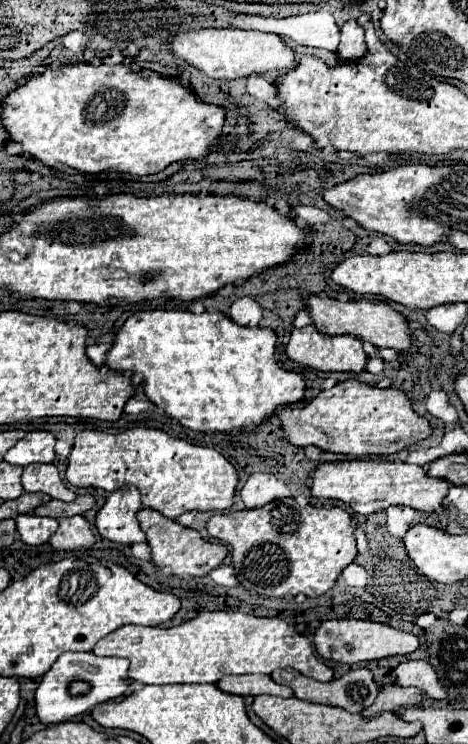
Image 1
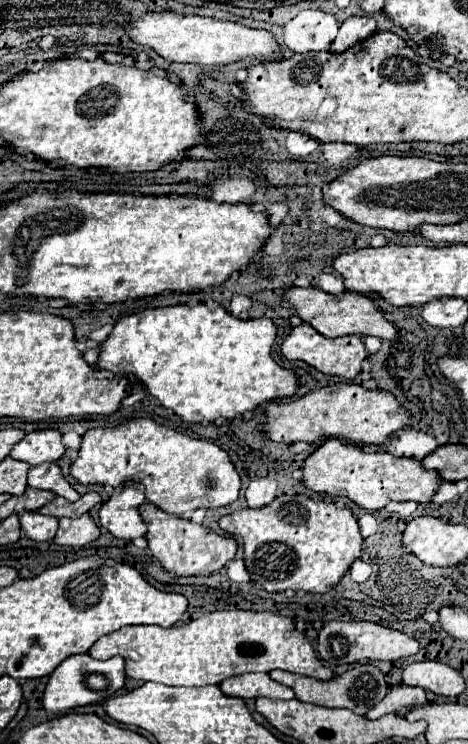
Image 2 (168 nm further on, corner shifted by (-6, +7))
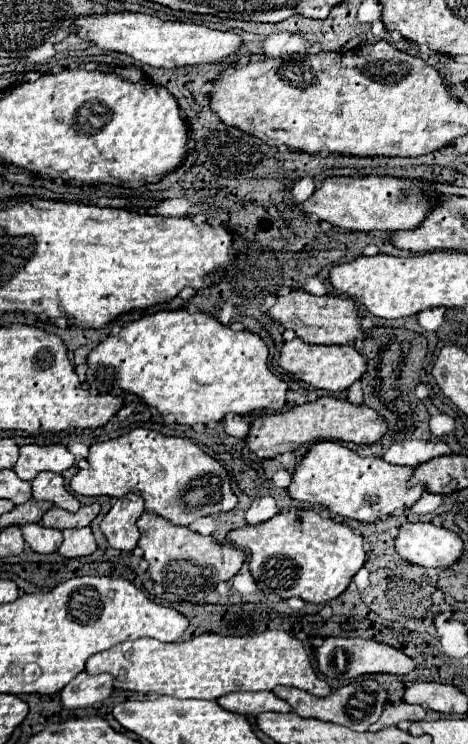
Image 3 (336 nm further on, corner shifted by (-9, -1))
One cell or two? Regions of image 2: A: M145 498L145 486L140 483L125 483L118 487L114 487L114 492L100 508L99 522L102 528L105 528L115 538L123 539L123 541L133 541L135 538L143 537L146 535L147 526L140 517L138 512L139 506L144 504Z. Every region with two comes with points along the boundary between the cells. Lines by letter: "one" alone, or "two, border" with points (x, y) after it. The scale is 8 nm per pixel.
A: one

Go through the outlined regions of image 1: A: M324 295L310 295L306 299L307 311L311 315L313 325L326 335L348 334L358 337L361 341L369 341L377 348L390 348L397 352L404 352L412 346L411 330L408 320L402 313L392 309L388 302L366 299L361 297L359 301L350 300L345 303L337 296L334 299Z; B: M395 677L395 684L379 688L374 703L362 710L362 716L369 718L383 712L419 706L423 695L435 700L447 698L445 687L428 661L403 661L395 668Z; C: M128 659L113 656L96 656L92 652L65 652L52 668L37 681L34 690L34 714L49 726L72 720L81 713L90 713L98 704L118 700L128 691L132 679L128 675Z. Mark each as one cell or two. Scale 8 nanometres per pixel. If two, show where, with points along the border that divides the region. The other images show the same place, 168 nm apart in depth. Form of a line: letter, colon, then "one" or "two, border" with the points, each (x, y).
A: one
B: two, border (395, 684), (417, 687), (424, 694)
C: one

